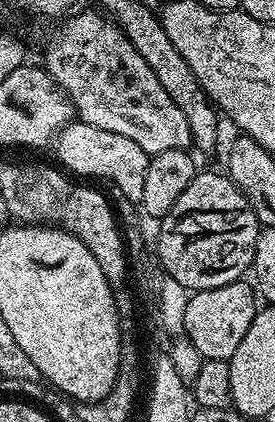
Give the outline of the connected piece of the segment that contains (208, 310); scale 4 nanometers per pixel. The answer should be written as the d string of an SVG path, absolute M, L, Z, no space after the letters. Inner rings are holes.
M246 281L230 282L221 288L197 290L185 308L185 332L202 358L226 358L237 352L237 344L249 332L257 309L257 295ZM256 302L256 303L255 303Z

